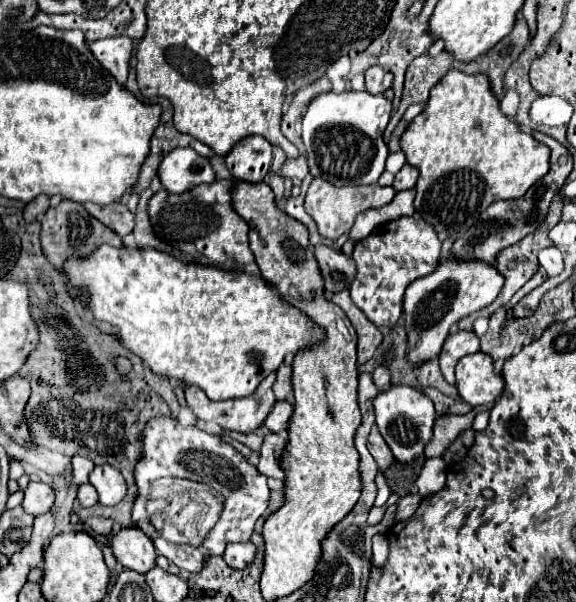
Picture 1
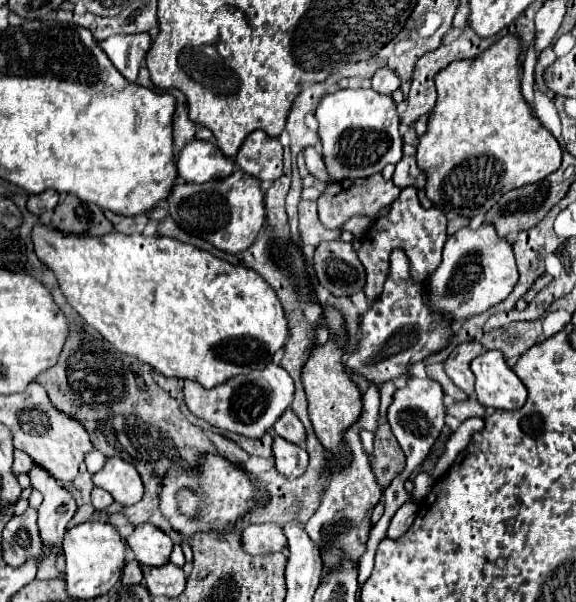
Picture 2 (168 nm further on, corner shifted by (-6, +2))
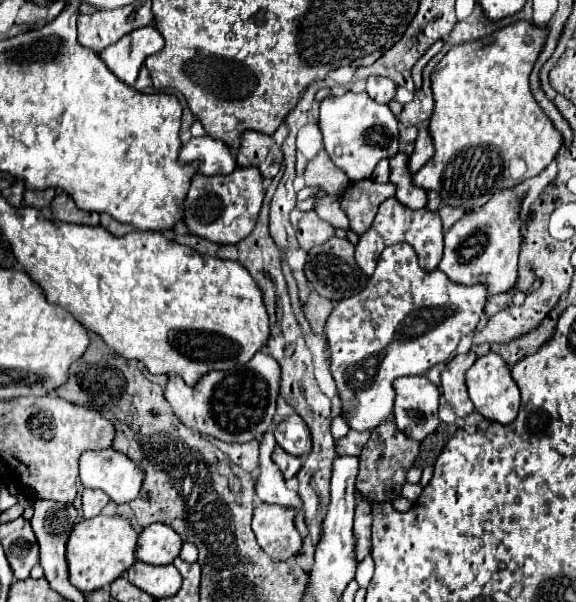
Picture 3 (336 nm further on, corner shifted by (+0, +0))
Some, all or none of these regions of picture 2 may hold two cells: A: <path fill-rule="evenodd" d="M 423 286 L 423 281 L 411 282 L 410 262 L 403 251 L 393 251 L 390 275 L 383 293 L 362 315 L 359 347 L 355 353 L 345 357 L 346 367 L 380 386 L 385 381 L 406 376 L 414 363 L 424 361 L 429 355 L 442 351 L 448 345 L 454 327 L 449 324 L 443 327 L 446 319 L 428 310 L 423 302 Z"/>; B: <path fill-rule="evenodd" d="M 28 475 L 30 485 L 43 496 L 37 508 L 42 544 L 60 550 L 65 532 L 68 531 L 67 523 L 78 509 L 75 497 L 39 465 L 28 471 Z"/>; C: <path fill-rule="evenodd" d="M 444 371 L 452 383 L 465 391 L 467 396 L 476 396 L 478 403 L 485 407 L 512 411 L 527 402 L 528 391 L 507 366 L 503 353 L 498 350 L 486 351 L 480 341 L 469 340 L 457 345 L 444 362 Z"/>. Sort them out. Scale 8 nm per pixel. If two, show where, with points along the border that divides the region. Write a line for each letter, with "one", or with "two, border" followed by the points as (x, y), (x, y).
A: one
B: one
C: two, border (485, 351), (469, 364), (470, 371), (474, 377), (474, 395)

